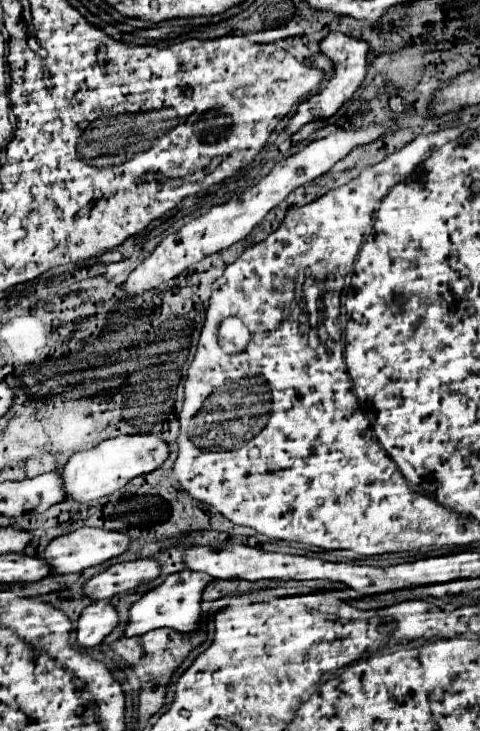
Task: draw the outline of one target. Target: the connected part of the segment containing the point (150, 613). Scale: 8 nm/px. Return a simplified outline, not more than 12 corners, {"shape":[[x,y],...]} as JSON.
{"shape":[[168,575],[128,611],[124,637],[194,631],[212,577]]}

